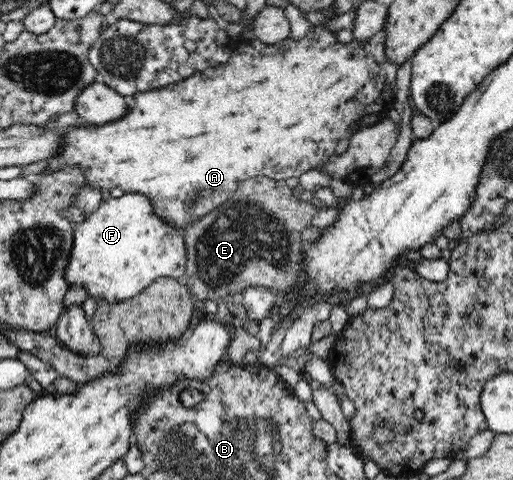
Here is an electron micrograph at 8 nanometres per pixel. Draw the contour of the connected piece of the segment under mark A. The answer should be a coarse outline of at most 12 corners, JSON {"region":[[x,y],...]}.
{"region":[[385,30],[241,32],[225,65],[63,129],[42,173],[181,232],[388,109]]}

